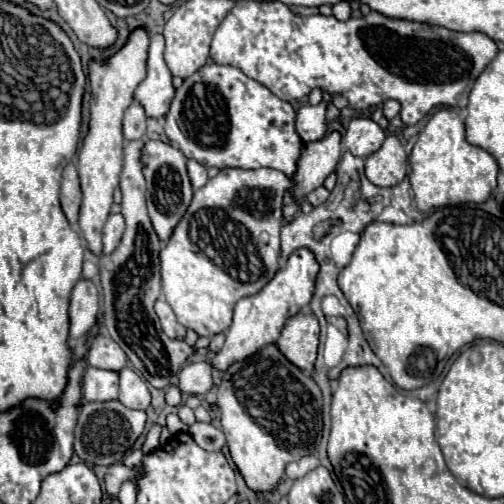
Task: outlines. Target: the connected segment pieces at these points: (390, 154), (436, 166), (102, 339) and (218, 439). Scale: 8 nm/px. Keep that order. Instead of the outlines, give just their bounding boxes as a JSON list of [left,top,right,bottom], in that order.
[[366,135,408,187],[410,109,498,211],[88,333,126,371],[188,423,224,451]]

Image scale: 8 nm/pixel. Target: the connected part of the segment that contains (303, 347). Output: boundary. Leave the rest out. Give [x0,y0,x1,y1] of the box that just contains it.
[276,313,320,373]

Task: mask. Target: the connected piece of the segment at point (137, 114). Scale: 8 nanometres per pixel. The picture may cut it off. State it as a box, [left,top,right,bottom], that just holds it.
[124,103,146,139]

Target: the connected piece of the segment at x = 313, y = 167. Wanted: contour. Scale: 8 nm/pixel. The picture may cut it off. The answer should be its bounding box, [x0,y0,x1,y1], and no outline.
[160,131,342,337]

